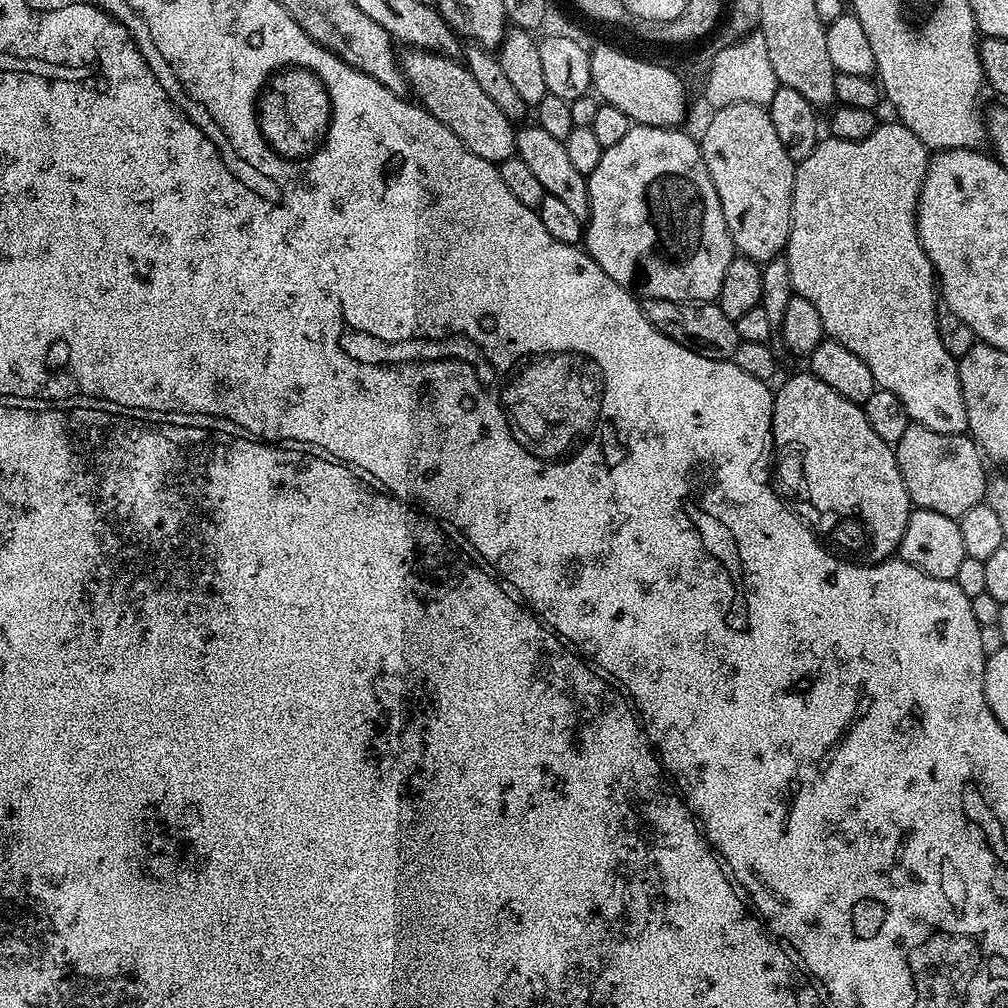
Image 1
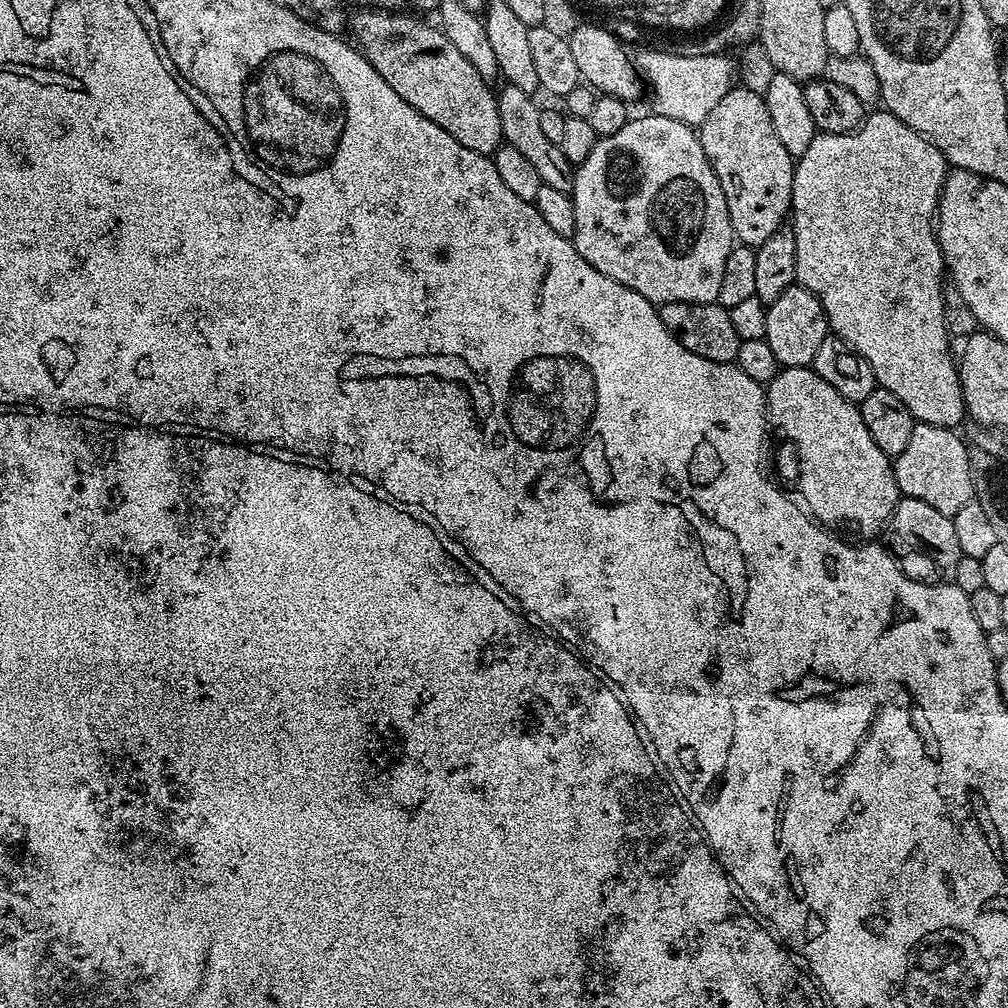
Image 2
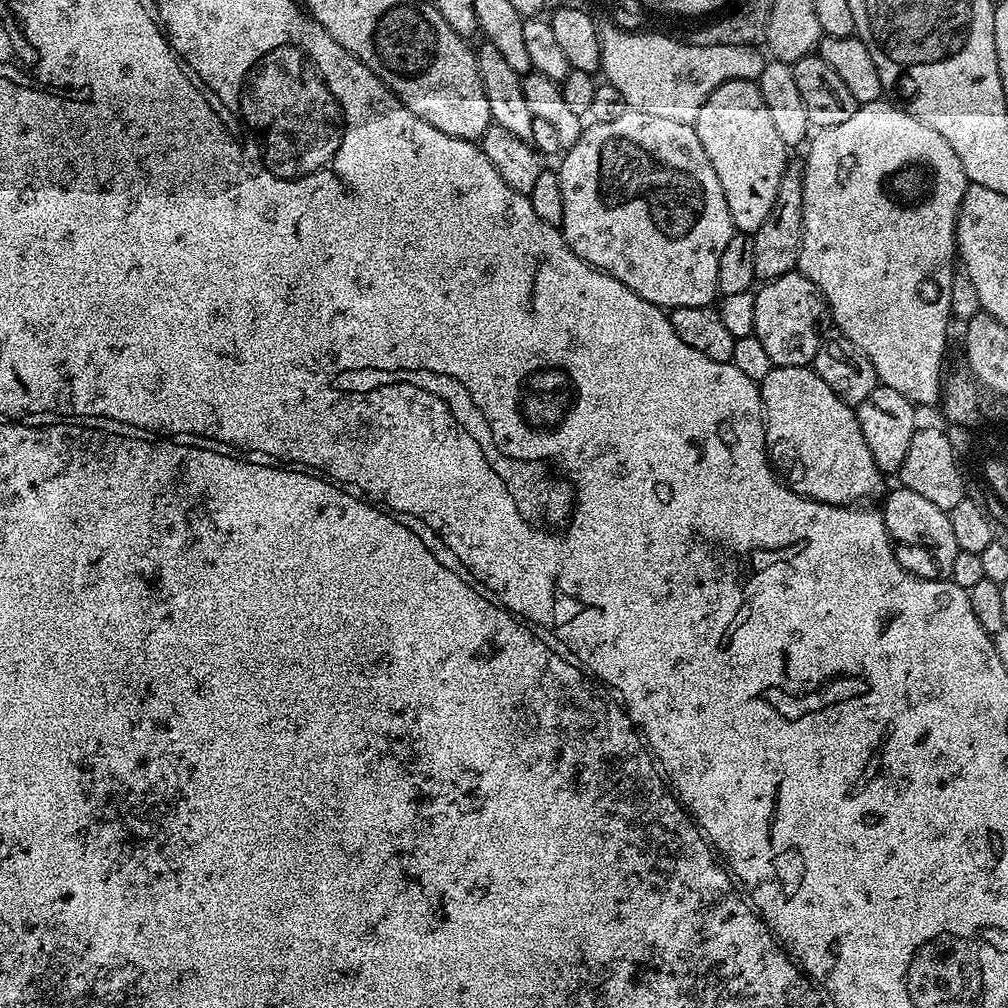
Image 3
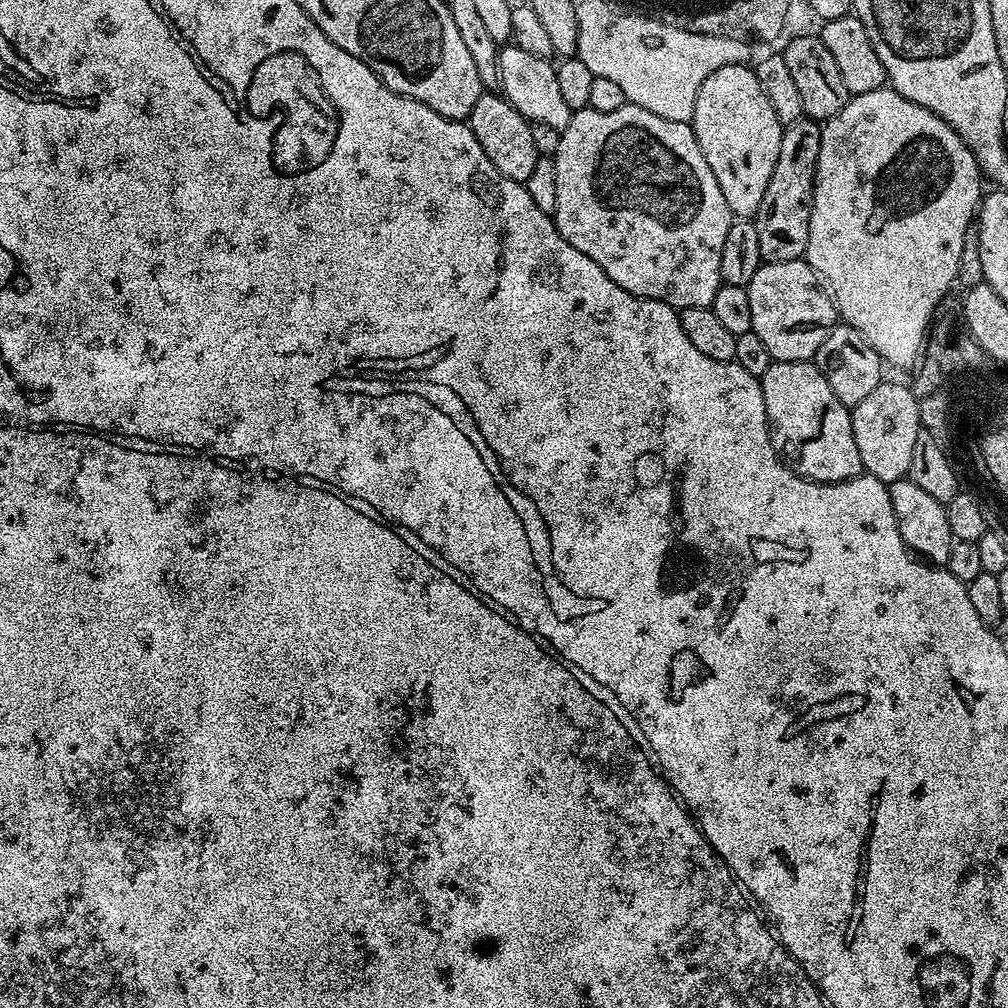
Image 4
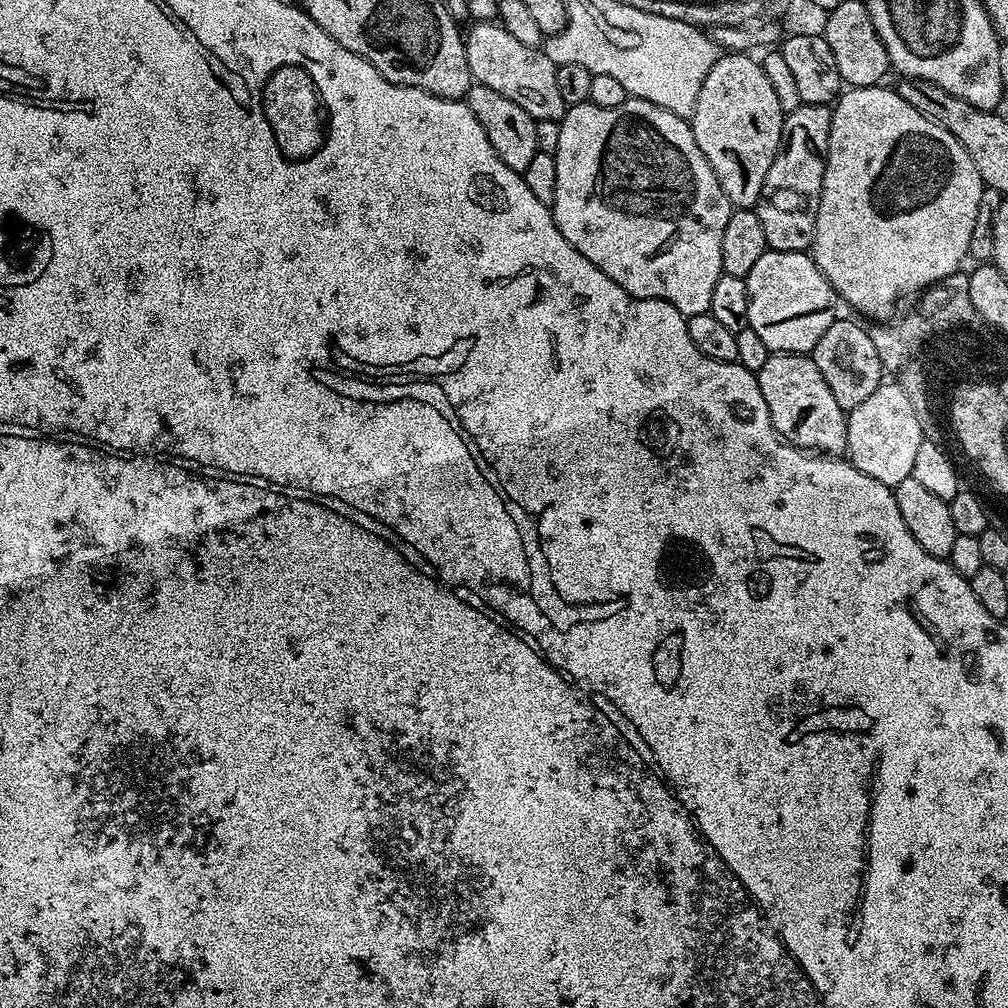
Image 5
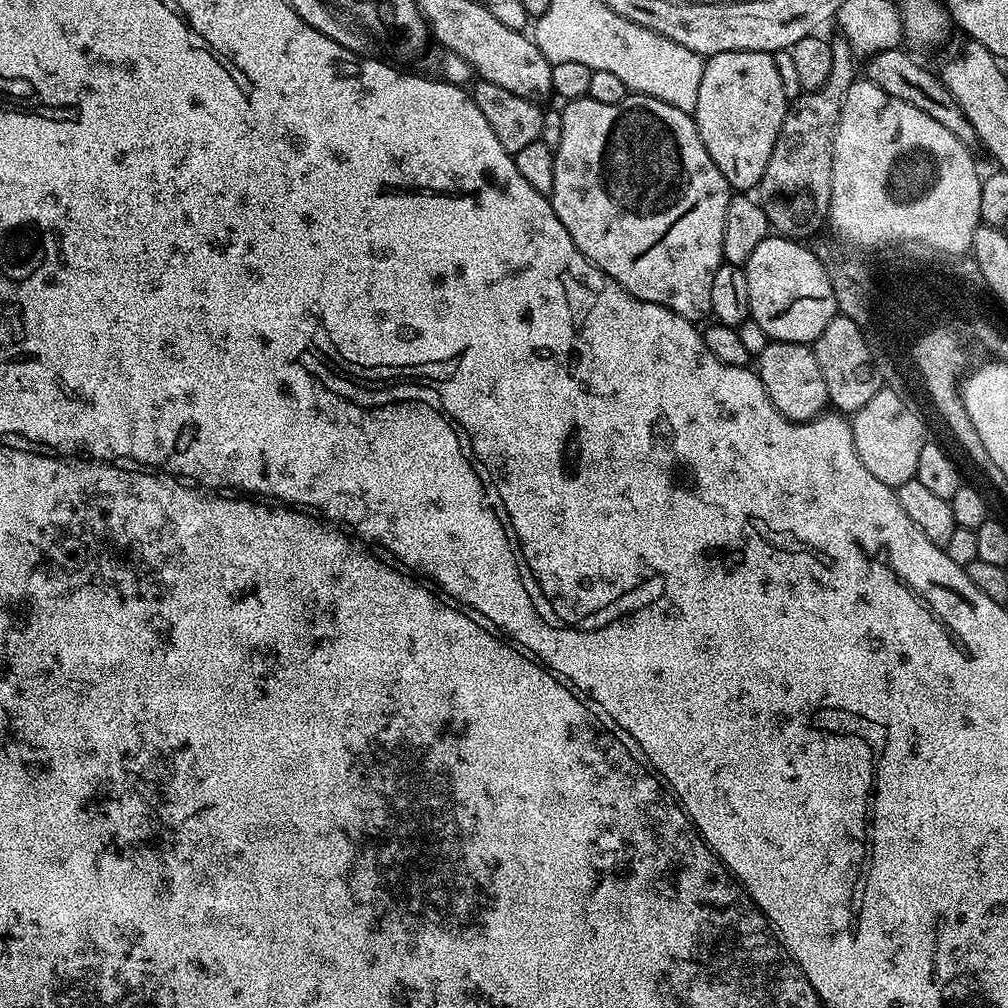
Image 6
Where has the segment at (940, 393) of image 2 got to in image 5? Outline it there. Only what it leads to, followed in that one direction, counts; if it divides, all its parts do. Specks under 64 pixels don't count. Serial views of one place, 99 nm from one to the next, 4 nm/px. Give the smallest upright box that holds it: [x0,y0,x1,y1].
[810,86,985,322]

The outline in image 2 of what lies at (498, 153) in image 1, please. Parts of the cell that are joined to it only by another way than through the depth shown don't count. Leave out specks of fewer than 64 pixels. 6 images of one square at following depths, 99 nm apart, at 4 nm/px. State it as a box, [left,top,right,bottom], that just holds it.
[350,8,504,156]

